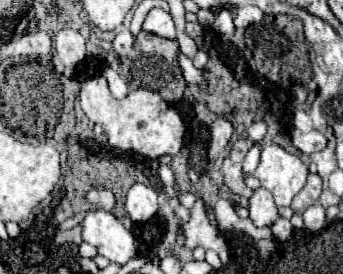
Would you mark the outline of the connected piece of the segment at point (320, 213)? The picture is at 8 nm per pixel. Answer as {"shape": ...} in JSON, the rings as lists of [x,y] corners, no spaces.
{"shape":[[[317,203],[317,205],[311,205],[305,213],[303,213],[303,221],[305,221],[305,227],[313,233],[317,233],[319,229],[325,227],[325,209]]]}

